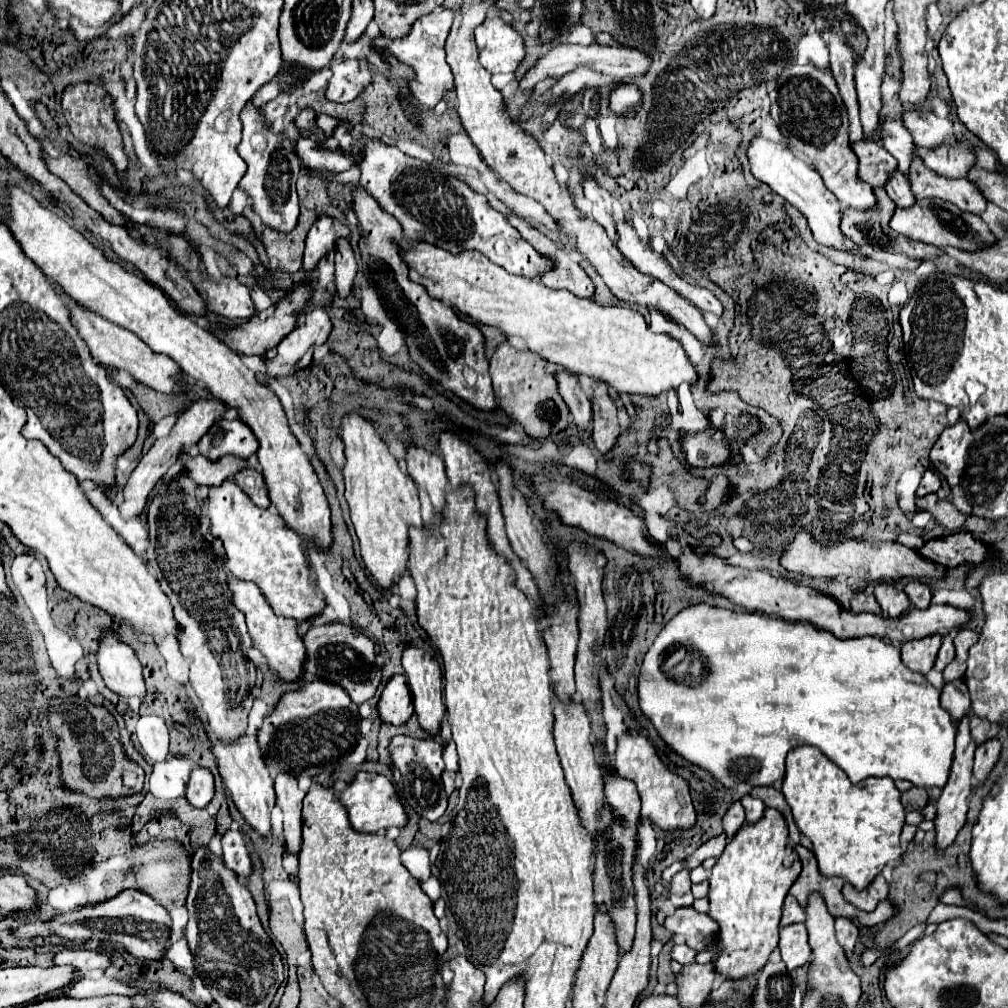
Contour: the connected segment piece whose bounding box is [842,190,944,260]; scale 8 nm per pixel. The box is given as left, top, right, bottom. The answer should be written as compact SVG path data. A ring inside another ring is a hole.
M874 190L878 194L878 210L864 210L864 212L858 212L858 210L850 210L846 208L846 214L842 218L842 232L846 234L846 238L850 238L854 244L858 246L878 246L882 250L890 250L890 252L902 252L914 260L928 260L928 258L940 258L944 256L944 250L936 248L936 246L926 246L924 242L916 242L916 240L910 240L902 234L894 234L894 230L890 230L888 222L890 218L894 216L894 202L890 202L886 190Z

